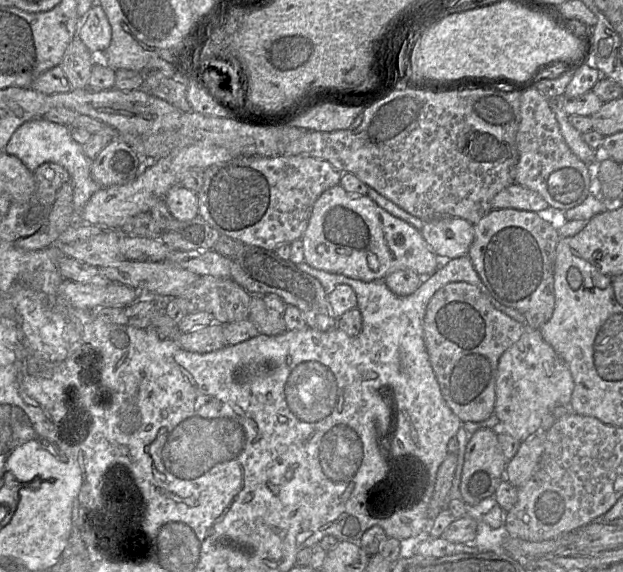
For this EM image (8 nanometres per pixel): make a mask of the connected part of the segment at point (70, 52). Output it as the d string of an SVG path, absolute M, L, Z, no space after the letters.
M76 35L66 48L59 64L72 89L88 88L94 60L95 56Z

